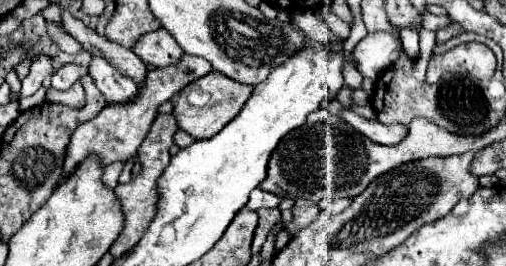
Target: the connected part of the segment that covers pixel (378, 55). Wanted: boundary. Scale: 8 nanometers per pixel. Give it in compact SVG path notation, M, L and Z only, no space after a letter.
M369 33L353 49L355 67L363 77L377 79L399 55L399 41L391 33Z

